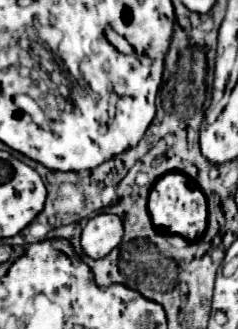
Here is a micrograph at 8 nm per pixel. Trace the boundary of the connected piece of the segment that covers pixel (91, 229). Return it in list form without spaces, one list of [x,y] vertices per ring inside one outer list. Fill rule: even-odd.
[[[100,213],[92,217],[82,231],[82,249],[88,257],[106,257],[122,241],[122,219],[118,215]]]

